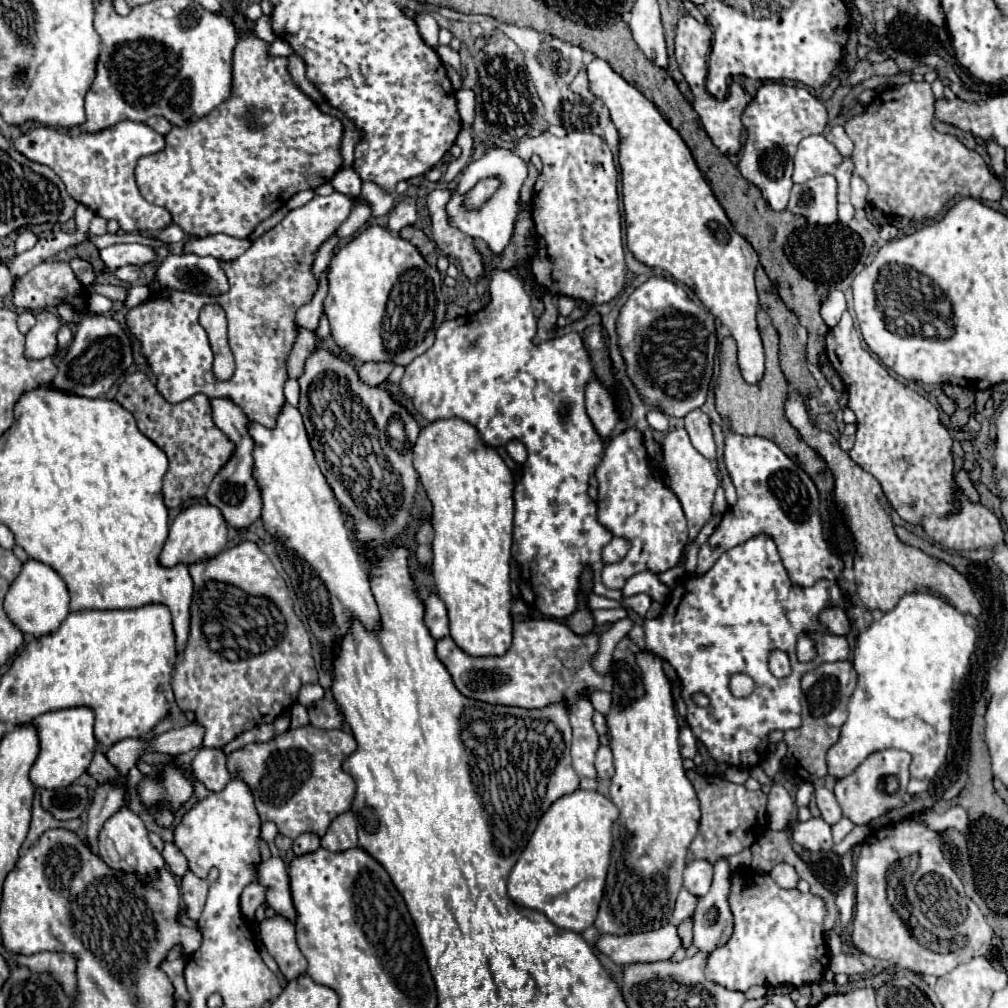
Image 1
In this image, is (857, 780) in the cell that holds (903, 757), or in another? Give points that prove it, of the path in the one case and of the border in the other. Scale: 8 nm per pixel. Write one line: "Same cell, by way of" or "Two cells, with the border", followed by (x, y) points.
Same cell, by way of (876, 769)

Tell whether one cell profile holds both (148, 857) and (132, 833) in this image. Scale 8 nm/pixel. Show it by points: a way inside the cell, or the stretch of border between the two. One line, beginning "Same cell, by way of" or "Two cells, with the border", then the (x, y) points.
Same cell, by way of (140, 845)

